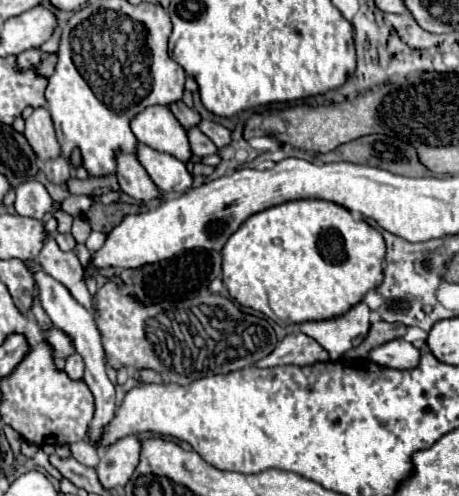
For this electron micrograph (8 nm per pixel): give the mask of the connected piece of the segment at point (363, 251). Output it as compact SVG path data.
M299 200L253 214L223 248L223 284L241 306L263 312L279 326L311 320L331 320L359 304L363 296L383 282L385 240L363 218L327 200Z

